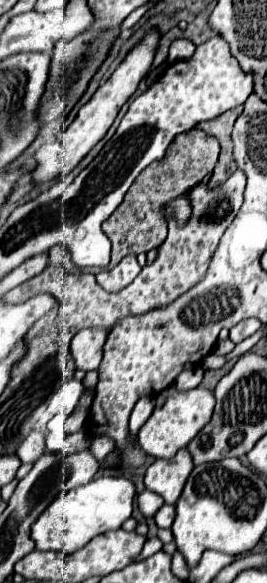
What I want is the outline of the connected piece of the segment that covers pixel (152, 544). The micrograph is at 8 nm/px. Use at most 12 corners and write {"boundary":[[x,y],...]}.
{"boundary":[[149,538],[141,554],[133,560],[143,560],[161,550],[159,538]]}

